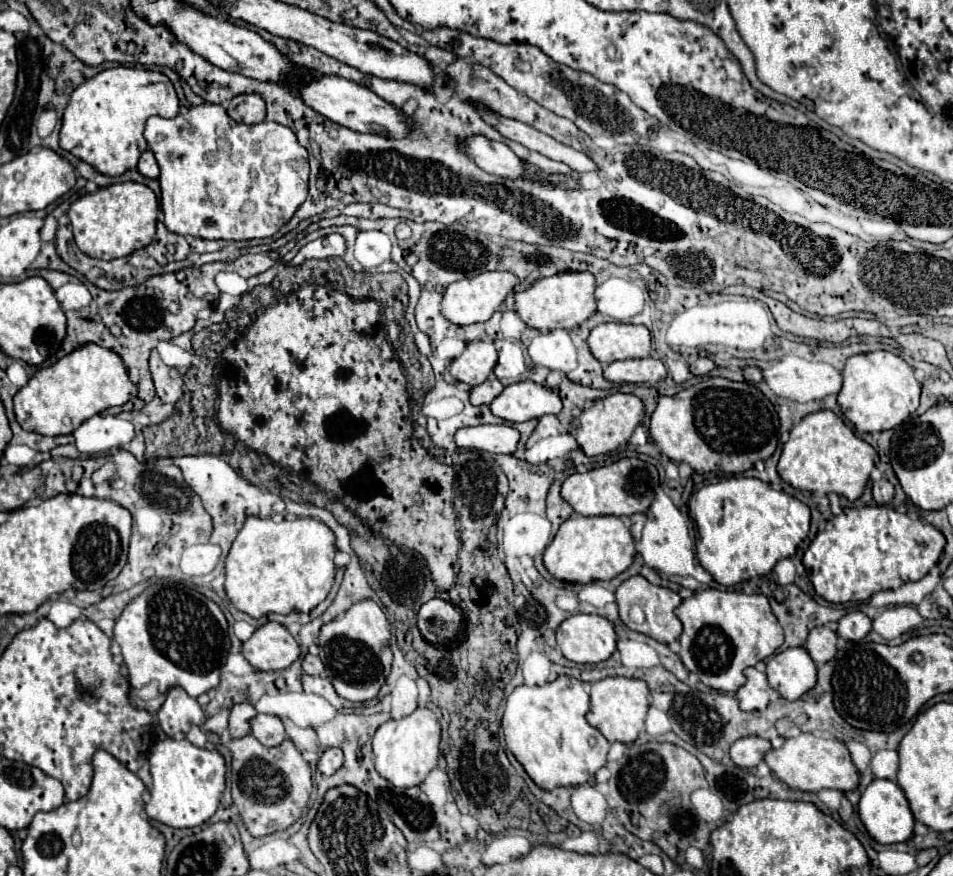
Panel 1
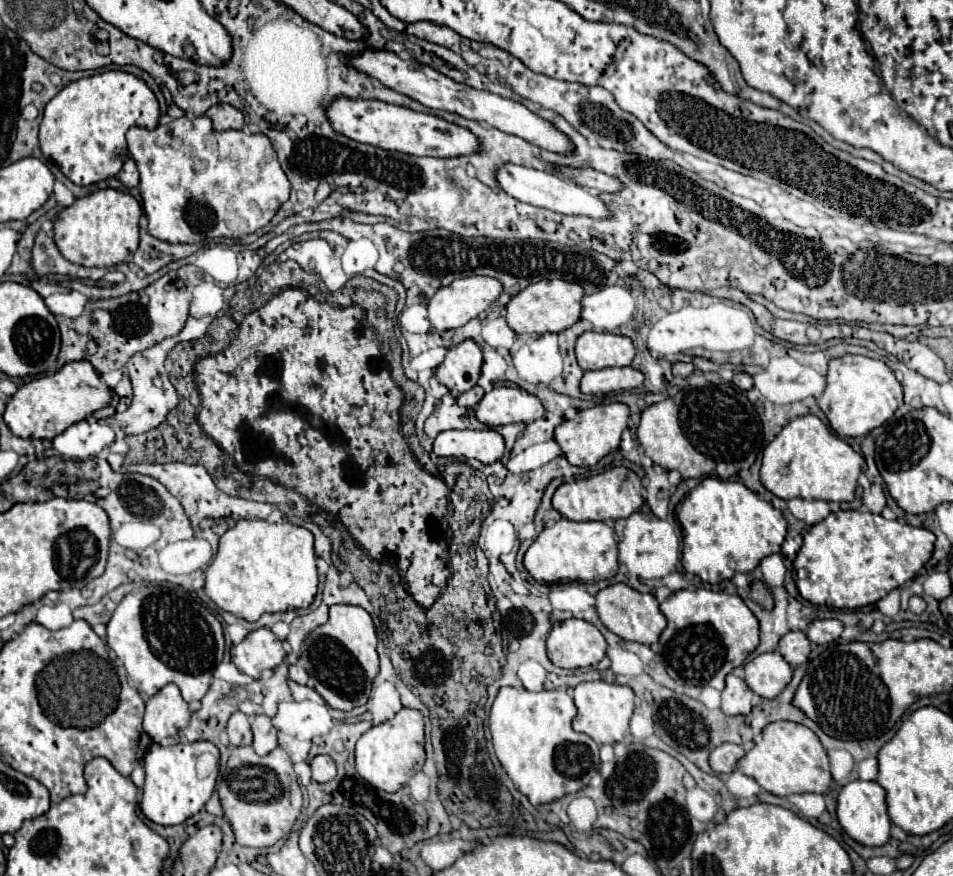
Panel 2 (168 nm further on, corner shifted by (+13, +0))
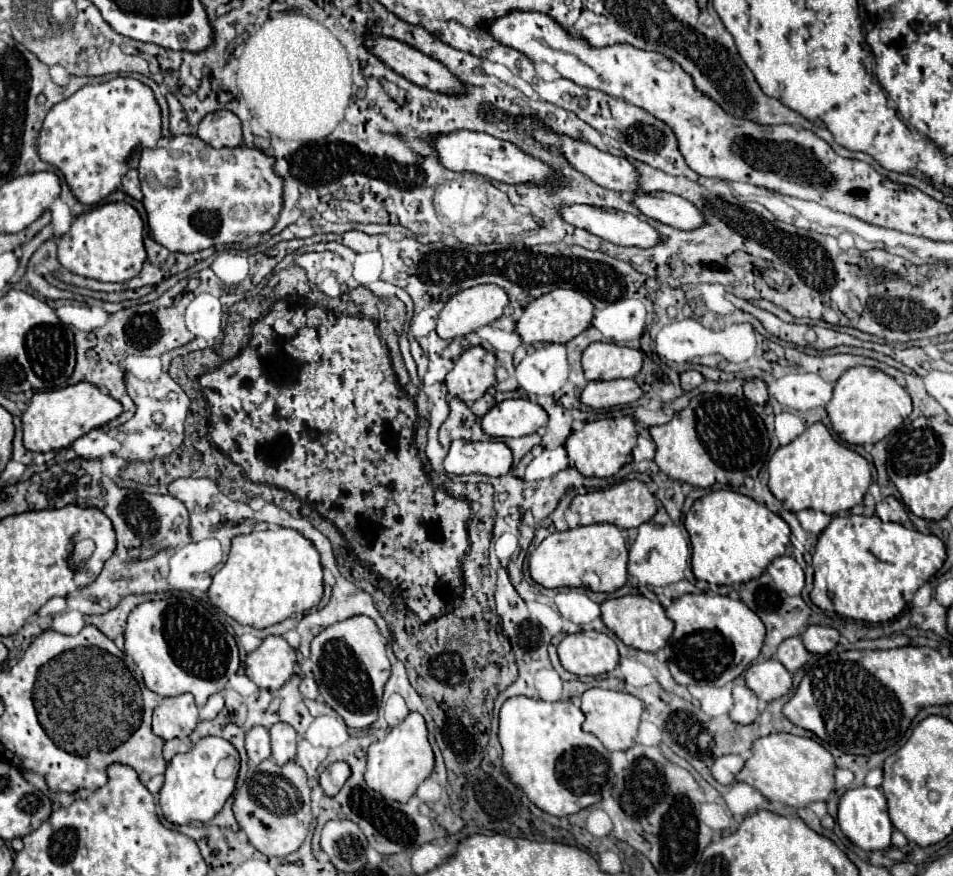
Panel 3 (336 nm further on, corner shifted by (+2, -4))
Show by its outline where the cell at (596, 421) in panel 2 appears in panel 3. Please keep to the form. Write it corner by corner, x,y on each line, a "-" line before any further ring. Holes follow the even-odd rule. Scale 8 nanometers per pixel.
621,416
621,418
605,418
605,420
595,420
587,422
581,430
573,432
567,442
565,450
573,466
589,478
609,478
621,470
631,458
631,450
637,440
637,430
635,430
635,420
631,416

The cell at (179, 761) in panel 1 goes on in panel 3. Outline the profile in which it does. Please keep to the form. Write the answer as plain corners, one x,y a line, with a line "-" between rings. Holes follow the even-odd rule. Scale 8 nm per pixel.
207,736
201,738
189,752
177,754
165,772
165,784
159,792
159,804
163,808
165,818
171,824
189,824
193,820
197,822
209,822
227,802
227,798
235,790
239,774
239,754
233,748
231,742

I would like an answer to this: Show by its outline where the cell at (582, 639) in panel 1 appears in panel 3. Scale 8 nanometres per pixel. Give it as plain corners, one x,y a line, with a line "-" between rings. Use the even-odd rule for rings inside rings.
597,630
569,634
557,650
563,668
575,676
601,676
613,672
619,662
615,642

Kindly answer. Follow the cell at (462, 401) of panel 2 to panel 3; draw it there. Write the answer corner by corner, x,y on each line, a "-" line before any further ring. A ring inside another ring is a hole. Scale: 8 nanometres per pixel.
485,394
485,396
481,396
473,406
471,406
471,412
475,414
475,416
485,416
493,406
495,406
497,402
495,402
495,398
493,398
493,394

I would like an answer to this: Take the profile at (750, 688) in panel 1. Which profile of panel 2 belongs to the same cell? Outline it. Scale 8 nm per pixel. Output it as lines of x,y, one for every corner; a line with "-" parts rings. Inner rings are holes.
726,676
726,688
722,690
722,712
728,716
738,716
738,714
748,714
750,712
750,700
752,700
752,690
748,684
734,676

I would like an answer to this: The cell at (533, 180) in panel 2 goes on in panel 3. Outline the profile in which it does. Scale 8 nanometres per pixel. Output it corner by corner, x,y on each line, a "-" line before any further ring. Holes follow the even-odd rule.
565,206
561,216
575,226
589,230
595,236
601,236
619,246
633,248
653,248
659,244
659,232
641,222
633,214
621,214
619,210
601,210
597,206

